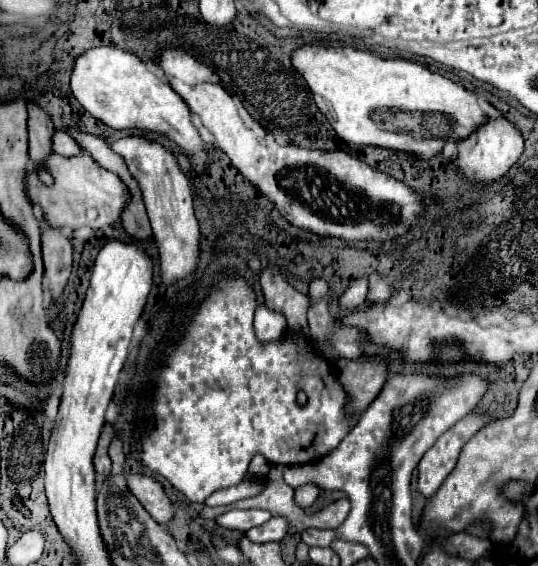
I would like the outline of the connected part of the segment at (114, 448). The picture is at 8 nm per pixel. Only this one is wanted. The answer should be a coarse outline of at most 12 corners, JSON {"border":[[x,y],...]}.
{"border":[[118,439],[110,443],[108,455],[114,471],[120,471],[126,457]]}

